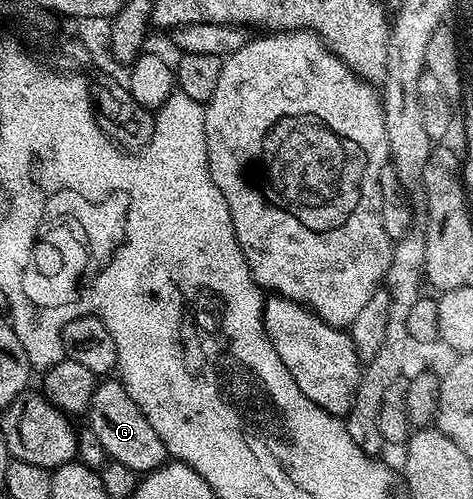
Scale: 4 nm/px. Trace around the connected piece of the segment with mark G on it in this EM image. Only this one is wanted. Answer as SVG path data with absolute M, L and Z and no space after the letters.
M106 378L99 383L92 394L88 419L89 431L100 438L100 446L104 446L107 457L123 463L134 473L154 472L167 463L166 447L164 442L160 442L160 434L156 434L156 430L152 430L152 425L148 423L148 418L144 418L144 410L140 410L140 406L132 402L132 394L128 394L121 379Z

